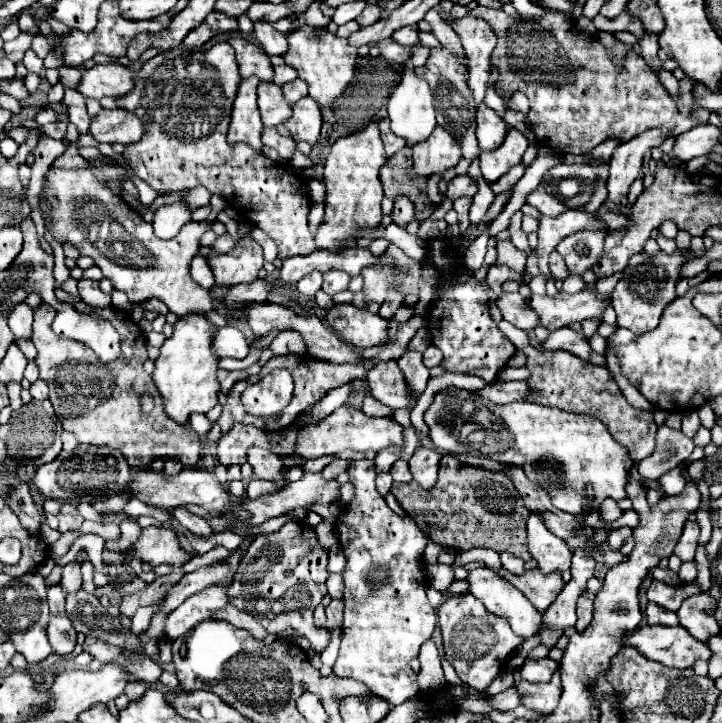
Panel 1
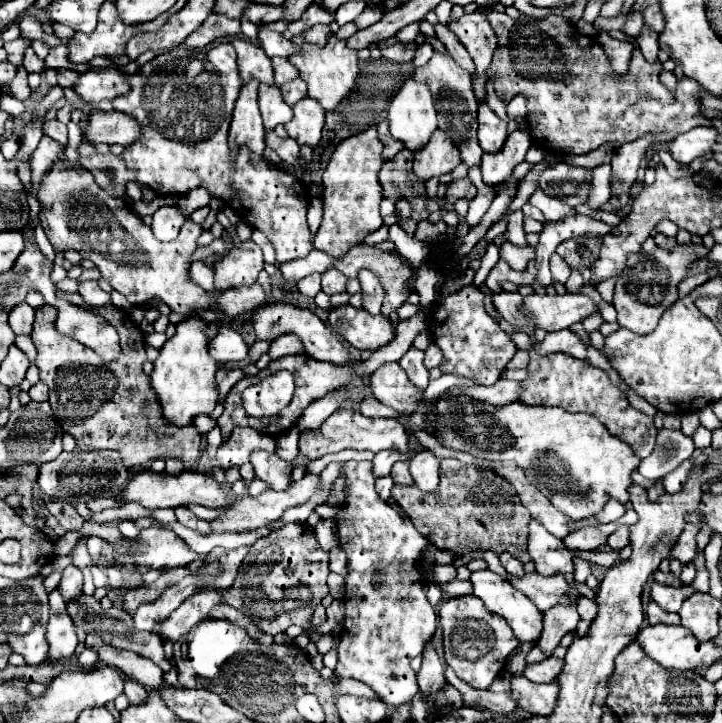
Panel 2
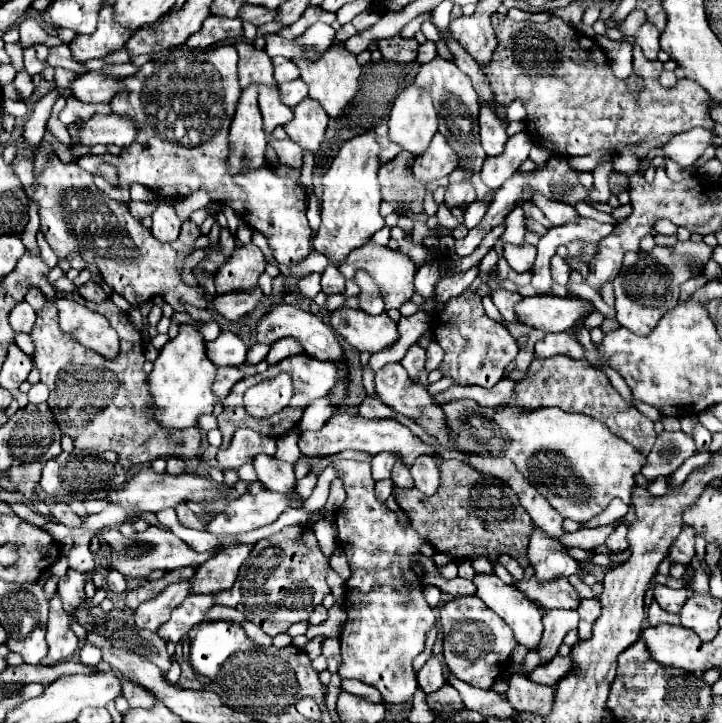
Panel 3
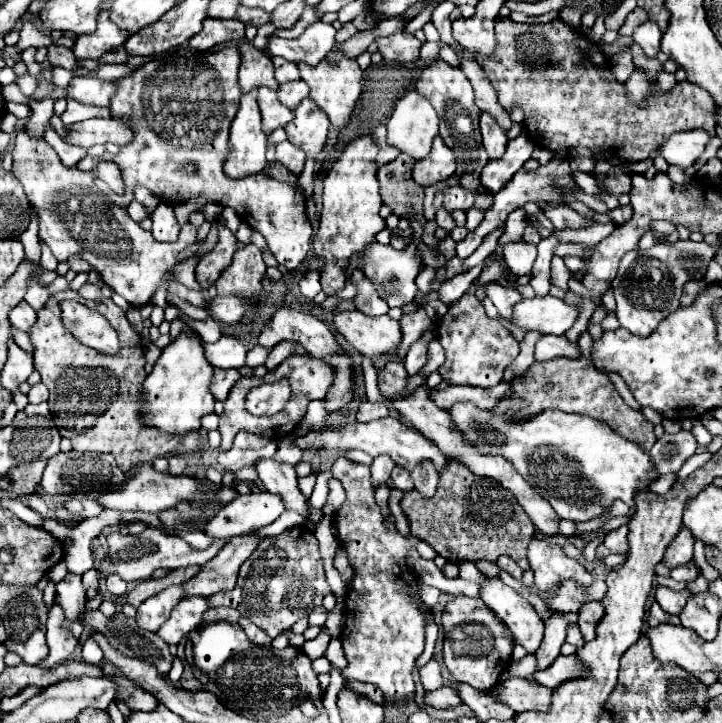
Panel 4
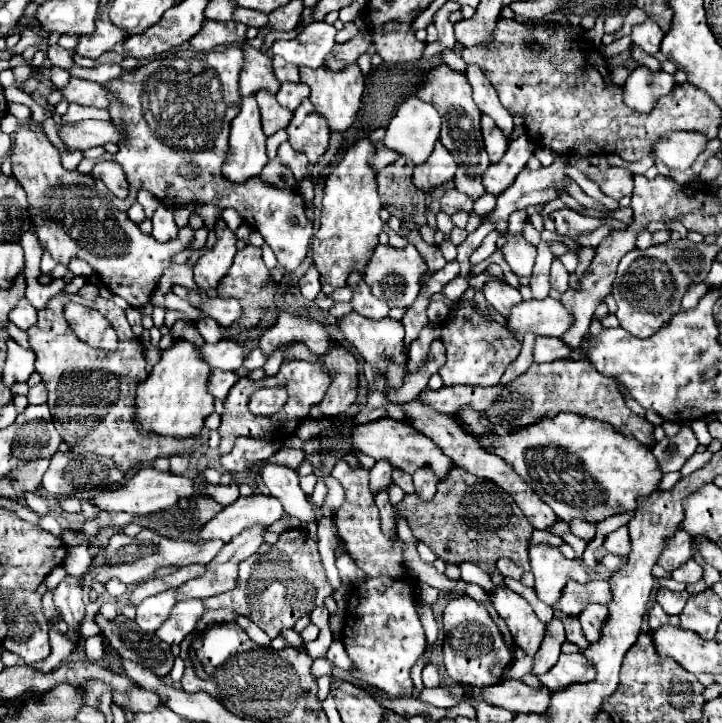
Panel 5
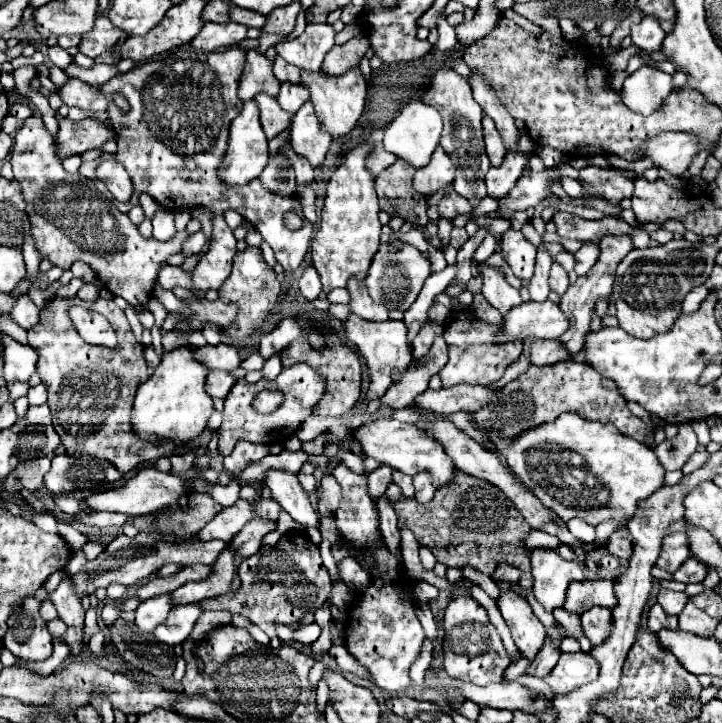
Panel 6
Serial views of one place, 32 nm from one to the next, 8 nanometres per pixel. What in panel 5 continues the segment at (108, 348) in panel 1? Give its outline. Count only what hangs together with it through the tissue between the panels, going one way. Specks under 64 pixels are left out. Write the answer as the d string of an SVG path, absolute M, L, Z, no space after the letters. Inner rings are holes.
M70 302L66 306L66 320L70 322L76 336L80 336L80 340L84 340L86 344L102 350L118 348L118 338L114 328L100 312Z

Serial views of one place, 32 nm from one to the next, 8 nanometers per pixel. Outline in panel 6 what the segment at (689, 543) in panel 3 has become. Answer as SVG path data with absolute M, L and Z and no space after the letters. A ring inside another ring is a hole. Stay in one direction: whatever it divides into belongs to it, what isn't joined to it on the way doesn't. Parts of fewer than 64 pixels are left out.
M684 534L664 536L664 540L662 540L662 550L660 550L660 556L658 556L658 560L656 560L656 566L672 574L672 572L678 570L680 564L684 564L686 558L690 558L686 536L684 536Z

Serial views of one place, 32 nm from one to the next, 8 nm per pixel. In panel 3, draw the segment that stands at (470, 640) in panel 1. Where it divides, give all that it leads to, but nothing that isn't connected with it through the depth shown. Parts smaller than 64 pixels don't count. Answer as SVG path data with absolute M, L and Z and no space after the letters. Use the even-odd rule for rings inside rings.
M460 596L446 602L440 610L440 622L444 630L444 662L448 670L470 686L490 690L516 646L516 638L508 624L504 624L496 612L490 612L478 596Z

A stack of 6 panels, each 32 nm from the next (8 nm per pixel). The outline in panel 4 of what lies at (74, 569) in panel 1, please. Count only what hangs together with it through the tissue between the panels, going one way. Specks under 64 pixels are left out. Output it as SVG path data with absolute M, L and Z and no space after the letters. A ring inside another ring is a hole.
M68 574L62 582L56 584L56 602L62 606L68 622L76 622L82 618L86 592L82 586L82 576Z

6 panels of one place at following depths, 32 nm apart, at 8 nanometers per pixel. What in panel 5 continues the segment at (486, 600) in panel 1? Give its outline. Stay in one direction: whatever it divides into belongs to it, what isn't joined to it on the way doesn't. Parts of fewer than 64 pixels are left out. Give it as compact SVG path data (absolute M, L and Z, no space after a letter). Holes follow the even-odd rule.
M496 588L490 592L490 600L498 614L506 620L516 646L528 656L534 656L544 640L546 626L538 620L532 606L510 588Z

